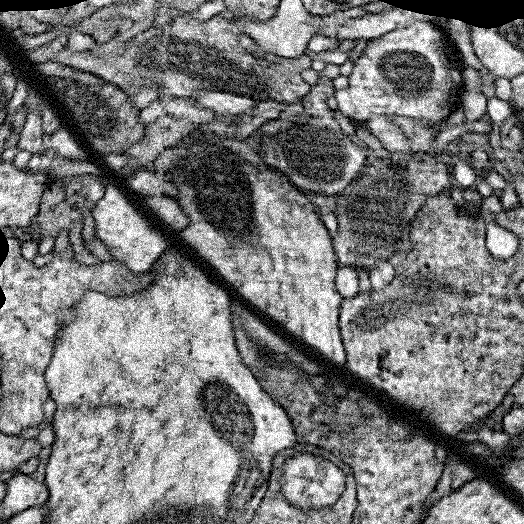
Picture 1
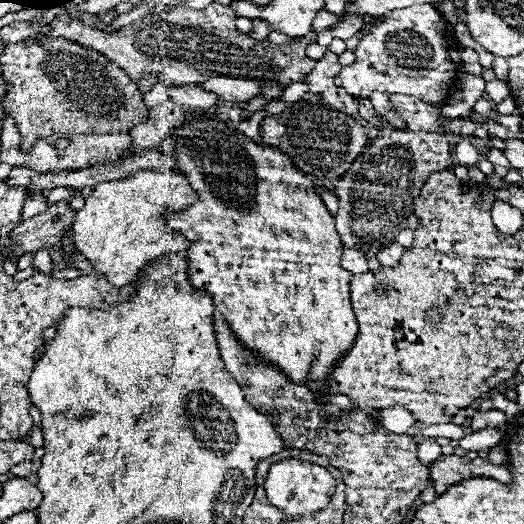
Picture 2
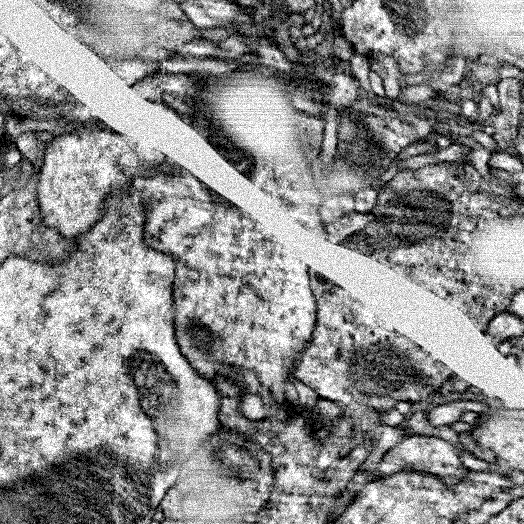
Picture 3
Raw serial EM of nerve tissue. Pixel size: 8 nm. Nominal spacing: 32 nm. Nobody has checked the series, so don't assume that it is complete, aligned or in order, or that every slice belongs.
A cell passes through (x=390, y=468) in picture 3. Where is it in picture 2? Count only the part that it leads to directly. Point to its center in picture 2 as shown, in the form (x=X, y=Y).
(x=451, y=470)

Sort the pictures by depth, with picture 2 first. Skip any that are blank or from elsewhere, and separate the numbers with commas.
2, 1, 3

